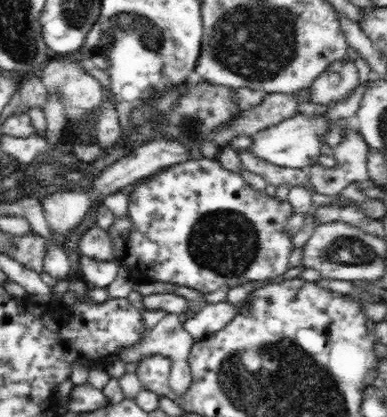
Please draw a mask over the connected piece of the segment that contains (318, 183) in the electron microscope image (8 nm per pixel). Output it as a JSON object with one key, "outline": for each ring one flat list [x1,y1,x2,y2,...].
{"outline":[[350,129,343,139,337,139,333,157,337,163,331,168,314,165,309,172,310,188,323,195,335,195,349,183,366,184,369,146,359,131]]}

